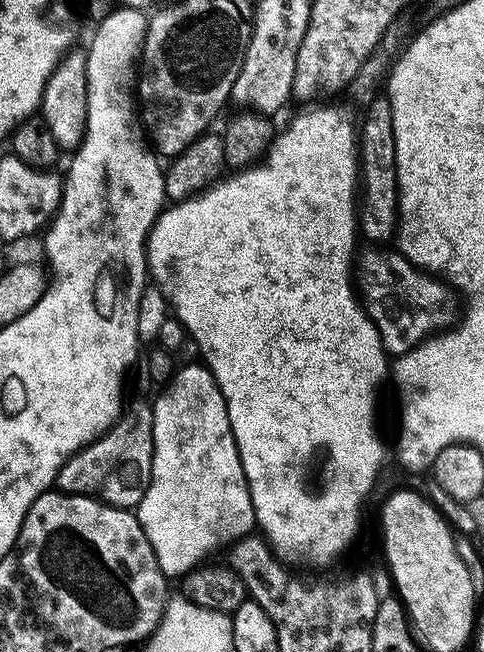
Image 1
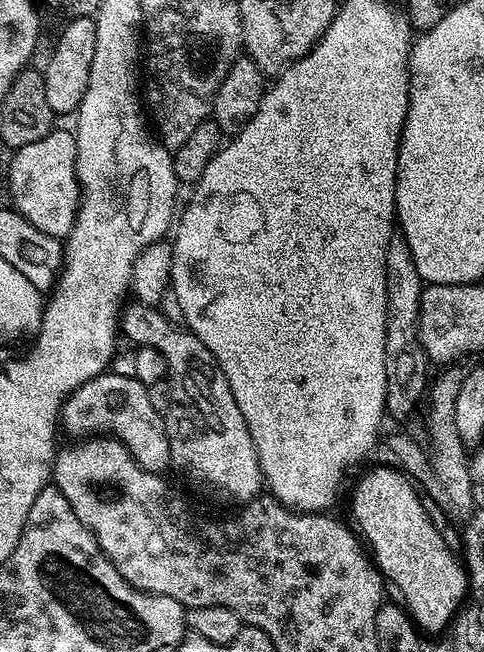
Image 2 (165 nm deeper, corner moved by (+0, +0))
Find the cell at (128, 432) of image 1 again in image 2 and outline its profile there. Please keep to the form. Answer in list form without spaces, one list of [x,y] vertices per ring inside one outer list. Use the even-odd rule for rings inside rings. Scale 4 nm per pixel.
[[[105,370],[101,376],[90,378],[82,386],[75,388],[60,406],[59,423],[72,438],[87,438],[97,434],[107,434],[121,440],[131,454],[148,472],[167,473],[172,464],[168,431],[164,416],[154,410],[150,402],[148,385],[138,382],[135,376]]]

